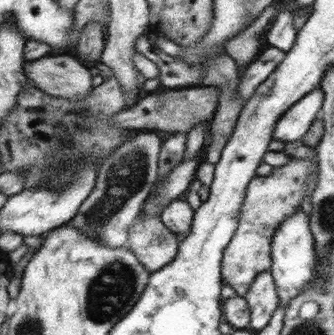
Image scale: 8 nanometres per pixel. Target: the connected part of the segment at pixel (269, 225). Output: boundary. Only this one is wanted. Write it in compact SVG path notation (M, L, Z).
M312 147L312 157L290 157L290 161L282 167L274 167L268 176L254 176L246 190L246 197L240 210L240 222L234 236L223 253L221 261L221 276L223 283L234 288L236 294L244 298L246 292L258 273L269 271L271 267L272 236L278 229L278 224L300 210L304 196L312 195L312 190L318 179L317 147Z

